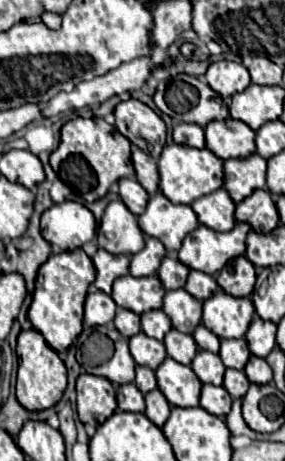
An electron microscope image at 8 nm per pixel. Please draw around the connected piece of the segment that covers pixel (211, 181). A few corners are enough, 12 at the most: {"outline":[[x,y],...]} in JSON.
{"outline":[[170,143],[160,191],[190,205],[224,185],[222,159]]}

